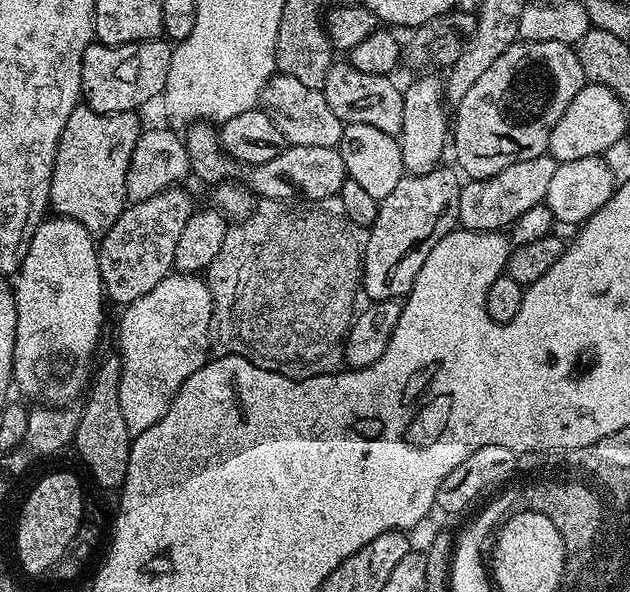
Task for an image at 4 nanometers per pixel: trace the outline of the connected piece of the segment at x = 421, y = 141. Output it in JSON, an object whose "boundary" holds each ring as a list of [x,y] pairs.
{"boundary":[[[435,75],[415,77],[403,92],[403,114],[398,133],[403,170],[408,175],[429,173],[444,162],[443,150],[449,147],[449,111],[445,106],[445,83]]]}

